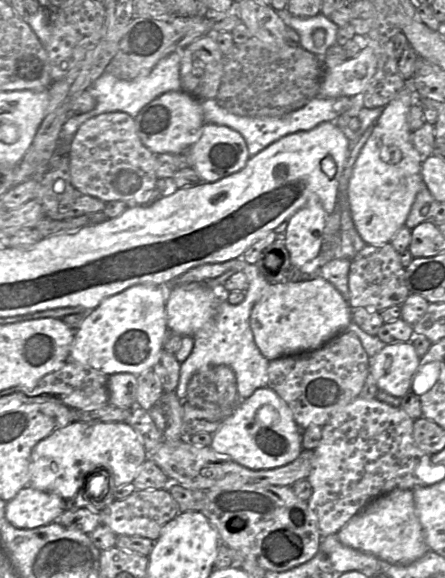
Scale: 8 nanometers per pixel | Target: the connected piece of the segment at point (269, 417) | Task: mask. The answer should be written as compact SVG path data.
M269 387L239 399L233 415L212 435L210 448L251 470L268 470L292 463L302 451L301 427L285 402Z

